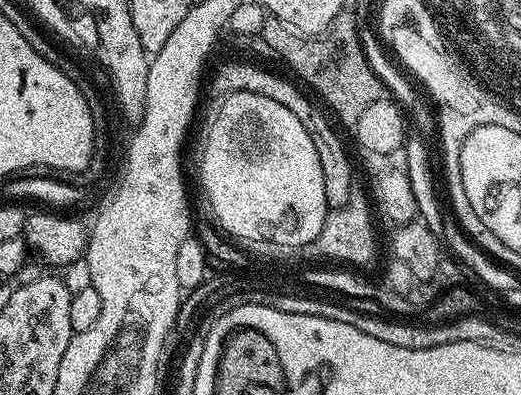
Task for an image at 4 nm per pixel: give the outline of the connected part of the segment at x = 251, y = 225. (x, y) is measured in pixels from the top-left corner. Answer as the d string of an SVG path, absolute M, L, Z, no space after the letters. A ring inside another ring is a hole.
M249 92L226 94L221 100L223 100L221 108L218 109L217 116L214 117L213 124L210 125L209 132L205 135L205 148L201 151L201 187L205 190L206 197L209 198L209 207L214 215L212 218L218 228L234 240L246 239L249 243L265 243L265 245L271 245L274 242L302 243L309 247L310 243L319 237L325 217L331 210L323 185L323 165L319 165L319 153L315 153L315 141L311 141L310 134L303 129L302 122L295 117L295 114L278 101L271 101L270 98L260 96L259 93Z

